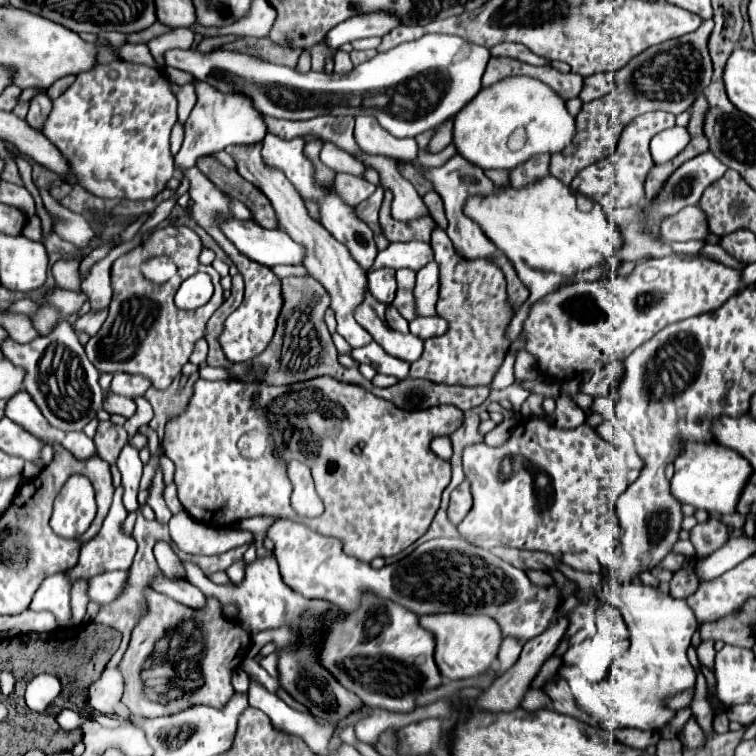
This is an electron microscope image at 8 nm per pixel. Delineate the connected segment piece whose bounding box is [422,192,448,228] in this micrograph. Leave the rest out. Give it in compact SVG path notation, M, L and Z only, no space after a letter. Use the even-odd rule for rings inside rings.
M428 192L424 198L424 204L428 208L428 214L434 218L434 222L440 226L440 228L446 228L448 220L444 216L444 204L442 204L442 198L436 194L436 192Z

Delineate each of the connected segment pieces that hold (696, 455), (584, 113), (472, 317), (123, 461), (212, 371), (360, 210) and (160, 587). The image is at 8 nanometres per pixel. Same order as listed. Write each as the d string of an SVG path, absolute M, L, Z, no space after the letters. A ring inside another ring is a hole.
M688 442L682 446L682 452L674 460L674 476L670 480L670 492L684 504L692 504L706 512L730 514L734 512L734 504L738 502L738 492L742 492L742 484L750 478L750 464L738 456L738 452L722 446L722 444L698 444Z
M698 28L694 34L686 34L678 40L670 40L666 44L648 48L642 56L636 56L628 68L616 72L616 90L582 104L580 114L576 116L576 134L572 142L560 154L554 154L550 160L550 176L558 178L564 184L570 184L572 178L586 166L610 156L618 142L622 130L640 114L652 110L664 110L672 114L680 114L690 108L702 88L710 84L712 64L710 54L706 50L706 38L710 36L710 28Z
M440 228L432 232L430 246L440 268L440 300L436 310L438 316L448 322L448 330L424 342L422 356L410 366L410 378L460 386L490 384L510 348L506 330L514 316L514 308L508 304L504 274L490 260L474 262L460 258L446 232Z
M126 444L116 460L116 468L122 474L122 488L124 488L124 506L128 512L138 510L138 482L142 476L142 462L138 458L138 450Z
M202 366L200 368L200 376L202 378L210 378L210 380L226 380L226 378L232 378L232 374L226 368L214 368L214 366Z
M380 184L376 186L374 194L370 198L366 198L364 202L360 202L354 212L360 220L364 220L372 230L378 230L378 210L380 210L380 204L382 204L382 198L384 198L384 192L380 188Z
M160 576L154 580L154 590L174 598L176 602L188 606L188 608L194 608L194 610L202 610L206 606L206 596L202 596L202 592L188 584L188 582L182 582L182 580L170 580L166 576Z

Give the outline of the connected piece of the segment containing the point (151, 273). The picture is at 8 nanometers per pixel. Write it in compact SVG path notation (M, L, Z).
M152 256L140 264L140 272L154 284L164 284L178 274L178 268L166 256Z

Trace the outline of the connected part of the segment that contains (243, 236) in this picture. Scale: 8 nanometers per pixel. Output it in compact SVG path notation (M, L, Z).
M226 218L222 222L222 234L238 248L240 254L264 266L300 264L304 256L304 248L294 244L284 230L266 230L252 220Z

